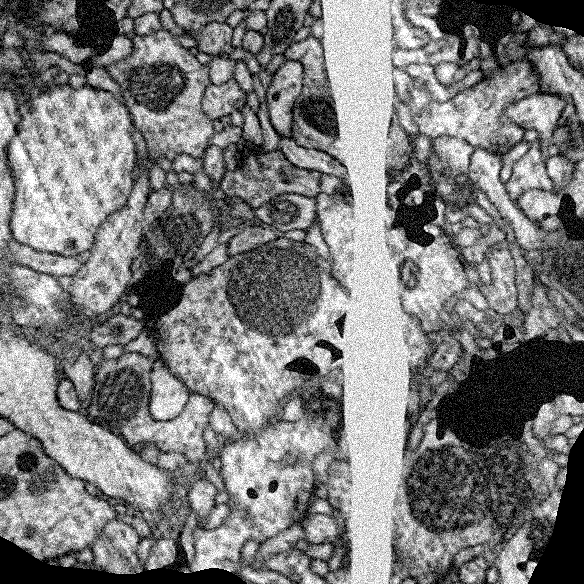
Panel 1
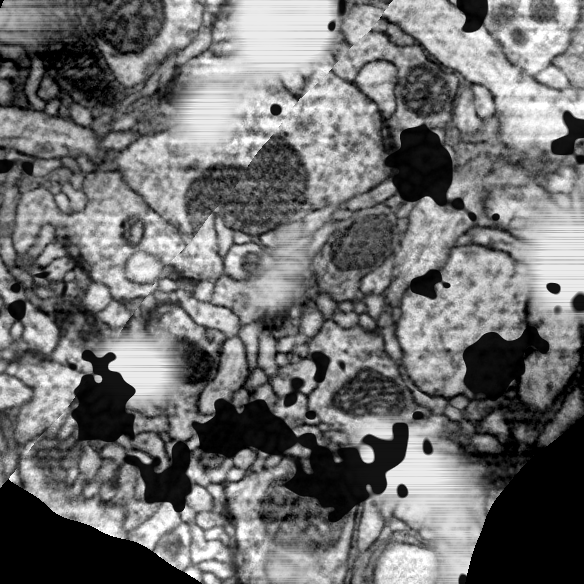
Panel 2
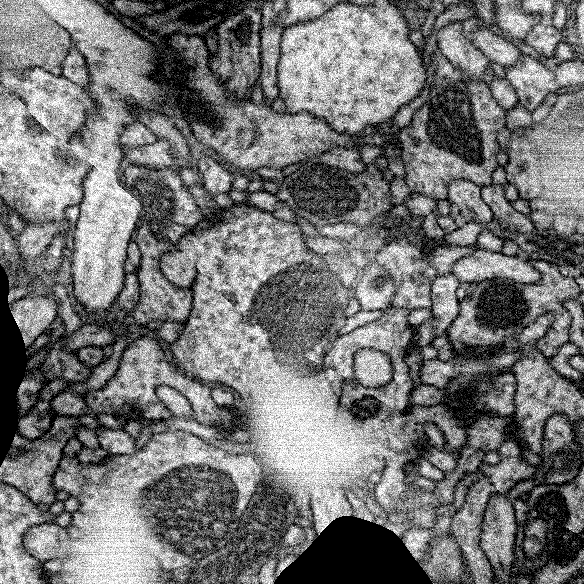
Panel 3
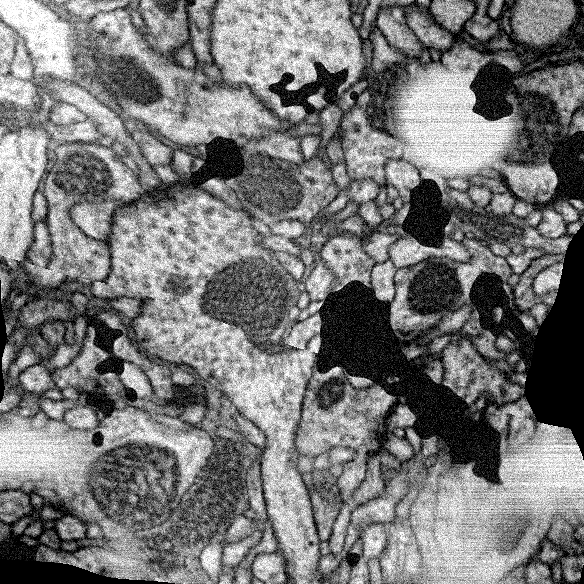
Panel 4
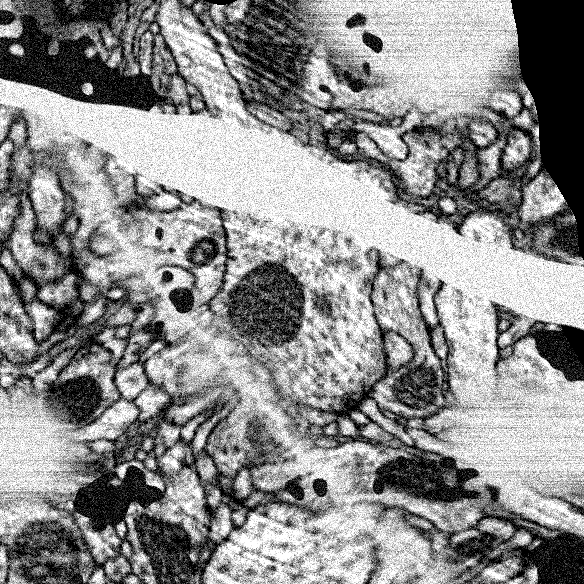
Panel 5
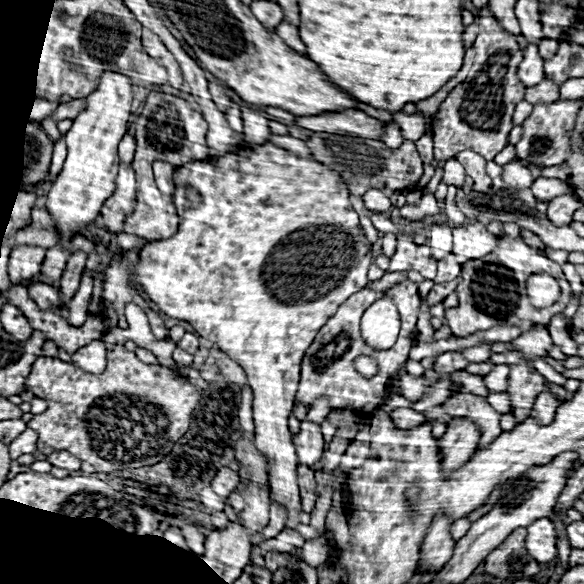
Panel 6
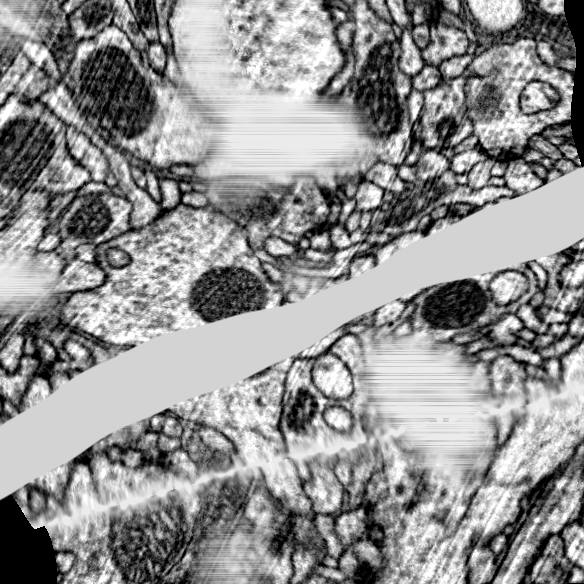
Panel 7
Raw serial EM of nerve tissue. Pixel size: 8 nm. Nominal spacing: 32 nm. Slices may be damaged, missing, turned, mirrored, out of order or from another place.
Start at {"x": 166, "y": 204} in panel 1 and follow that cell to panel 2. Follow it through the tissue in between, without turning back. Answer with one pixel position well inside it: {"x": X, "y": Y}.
{"x": 377, "y": 281}

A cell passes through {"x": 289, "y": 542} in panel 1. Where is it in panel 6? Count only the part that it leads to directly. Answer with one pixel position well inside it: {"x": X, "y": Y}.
{"x": 44, "y": 296}

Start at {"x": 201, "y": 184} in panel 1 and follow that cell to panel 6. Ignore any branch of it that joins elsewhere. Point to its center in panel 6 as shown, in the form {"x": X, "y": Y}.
{"x": 425, "y": 145}

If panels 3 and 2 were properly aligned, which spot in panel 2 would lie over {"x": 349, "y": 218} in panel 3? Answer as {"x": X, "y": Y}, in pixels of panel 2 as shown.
{"x": 324, "y": 254}

